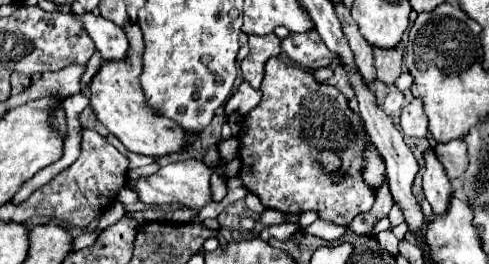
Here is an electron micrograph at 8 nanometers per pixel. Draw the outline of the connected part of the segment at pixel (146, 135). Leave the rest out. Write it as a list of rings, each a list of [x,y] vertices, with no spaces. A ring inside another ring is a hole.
[[[129,20],[124,25],[124,33],[129,42],[127,56],[120,61],[102,61],[98,73],[90,81],[90,107],[94,109],[98,121],[112,135],[116,135],[128,151],[134,151],[140,155],[152,155],[152,157],[176,153],[184,147],[184,141],[186,141],[184,131],[176,123],[164,117],[156,117],[156,113],[152,113],[144,105],[144,93],[138,83],[138,77],[142,73],[144,52],[142,31],[138,23]]]

